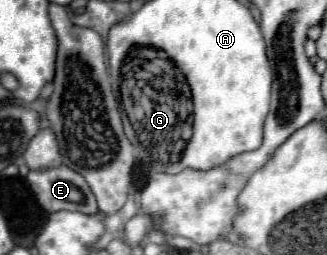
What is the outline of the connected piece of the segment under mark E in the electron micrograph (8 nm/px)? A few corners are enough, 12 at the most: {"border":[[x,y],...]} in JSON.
{"border":[[65,165],[29,171],[37,203],[95,215],[83,175]]}

